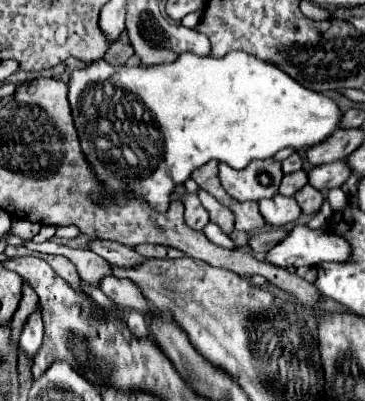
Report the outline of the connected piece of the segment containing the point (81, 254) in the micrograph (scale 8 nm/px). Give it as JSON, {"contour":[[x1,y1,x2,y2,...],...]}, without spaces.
{"contour":[[27,241,27,249,41,251,41,253,57,253,57,255,67,257,77,267,77,273,81,275,81,279,95,287,99,287,99,283,105,275,113,275,111,265,105,259,101,259,99,255,95,255,93,251,71,249,67,245,57,245,55,241,45,241,45,243]]}

